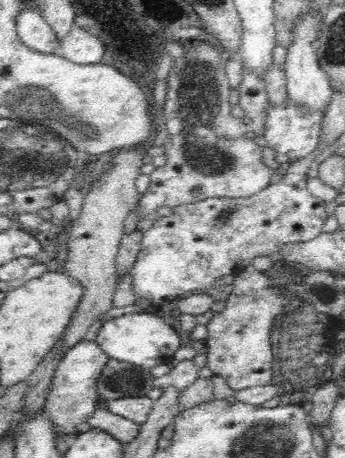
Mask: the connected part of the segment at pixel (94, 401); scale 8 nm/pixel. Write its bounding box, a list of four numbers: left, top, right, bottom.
[42,341,109,442]

